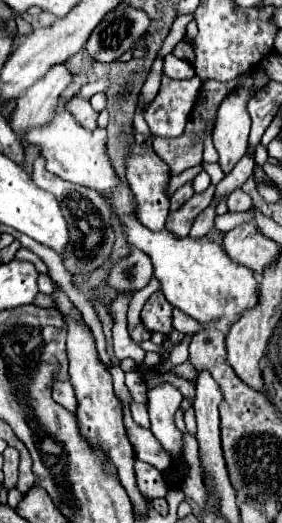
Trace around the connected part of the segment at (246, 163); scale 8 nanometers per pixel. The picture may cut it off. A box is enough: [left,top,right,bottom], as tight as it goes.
[214,154,254,215]

